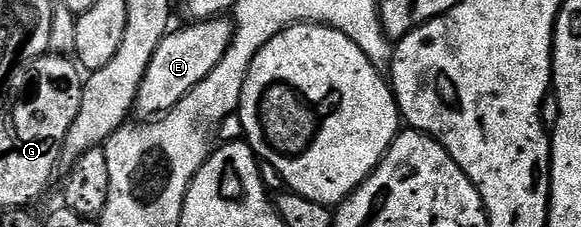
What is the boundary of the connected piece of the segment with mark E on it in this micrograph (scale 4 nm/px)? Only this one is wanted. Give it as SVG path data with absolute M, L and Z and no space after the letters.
M226 16L210 17L208 21L196 21L188 26L188 29L169 31L165 39L157 43L157 51L153 51L149 67L145 67L145 79L141 79L135 99L133 109L143 116L140 118L162 117L177 107L177 103L181 103L181 99L185 99L185 95L189 95L189 91L193 91L193 87L197 87L197 83L201 83L201 79L205 79L205 75L209 75L217 63L221 63L235 34L235 26Z

